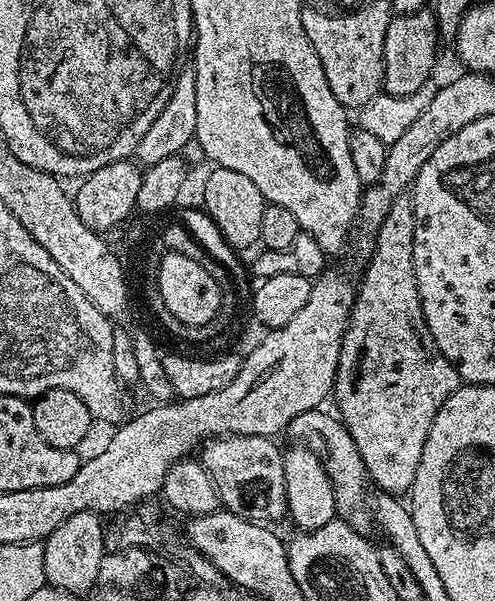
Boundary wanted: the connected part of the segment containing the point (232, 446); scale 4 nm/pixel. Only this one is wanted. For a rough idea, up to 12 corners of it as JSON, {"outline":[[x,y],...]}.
{"outline":[[272,438],[204,442],[199,460],[224,510],[274,523],[287,513]]}

